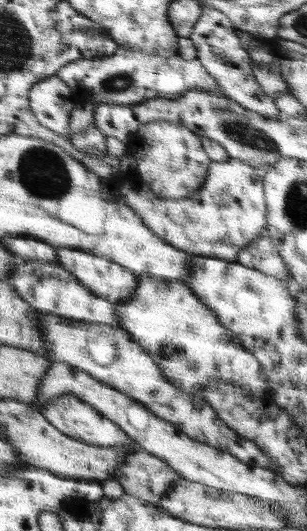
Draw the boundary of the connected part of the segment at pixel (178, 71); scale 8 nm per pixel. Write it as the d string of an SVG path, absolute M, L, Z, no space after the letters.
M117 48L113 56L70 62L54 75L61 78L73 91L85 90L87 98L96 104L113 103L131 106L157 96L175 100L193 88L201 88L205 92L215 90L217 94L222 94L219 83L207 73L199 59L185 60L181 55L167 58L147 54L141 50L129 50L129 48L127 50Z

